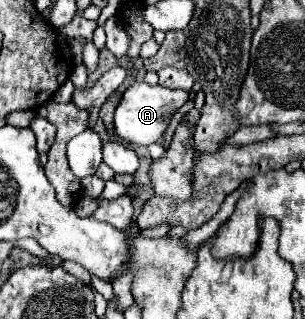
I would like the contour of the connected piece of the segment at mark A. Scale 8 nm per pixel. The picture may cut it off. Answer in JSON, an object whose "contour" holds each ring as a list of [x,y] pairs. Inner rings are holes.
{"contour":[[[134,83],[122,97],[120,105],[114,113],[116,123],[116,135],[130,145],[148,147],[152,143],[162,143],[162,137],[170,125],[172,115],[188,101],[188,91],[182,89],[164,89],[160,85],[146,85],[146,83]]]}

